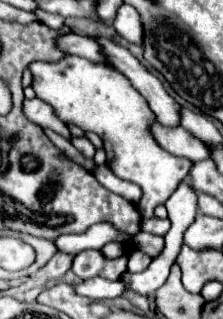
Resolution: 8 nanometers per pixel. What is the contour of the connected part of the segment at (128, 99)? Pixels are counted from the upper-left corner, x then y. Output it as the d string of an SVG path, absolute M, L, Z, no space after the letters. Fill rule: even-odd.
M66 56L60 62L32 62L30 66L32 72L32 88L36 92L36 96L40 100L44 100L46 104L50 104L56 112L56 116L66 124L74 124L86 132L96 132L102 140L104 140L104 148L106 148L106 163L118 178L134 182L142 188L142 200L138 204L138 210L144 218L152 218L154 216L154 208L158 204L164 204L170 194L178 188L178 184L184 180L184 176L188 176L192 162L186 158L178 158L172 156L170 152L162 150L156 140L152 138L152 134L148 132L148 126L156 120L154 112L150 110L148 102L140 96L140 92L136 92L136 88L132 88L132 84L124 78L124 74L116 72L114 68L108 68L106 64L94 64L86 58L80 56Z

